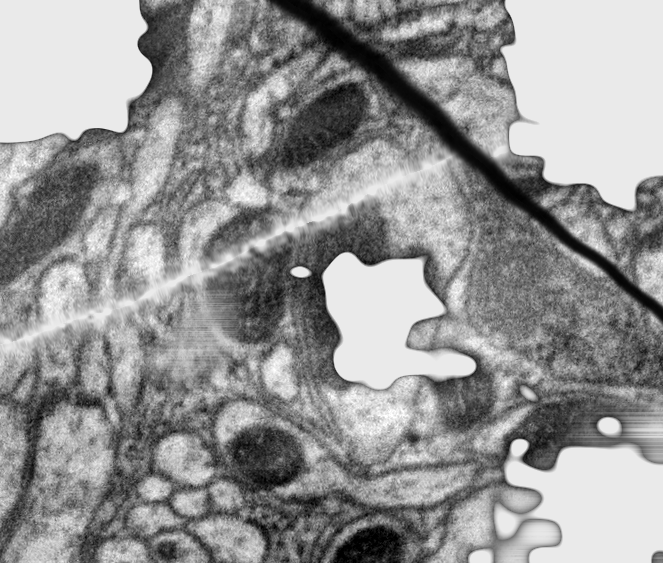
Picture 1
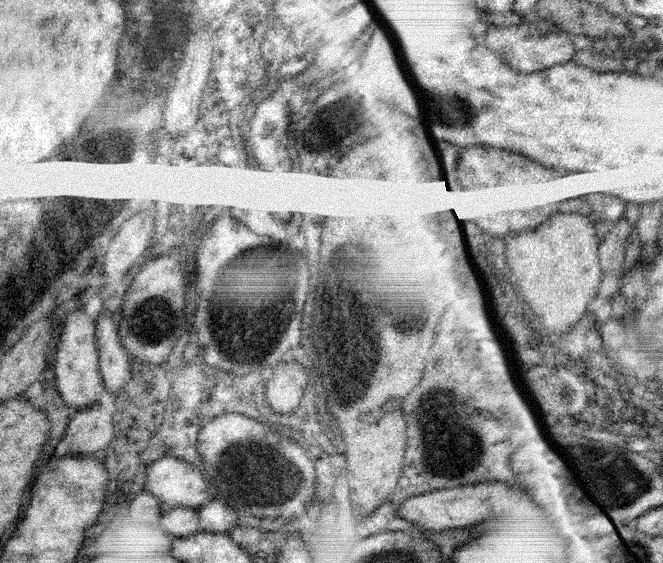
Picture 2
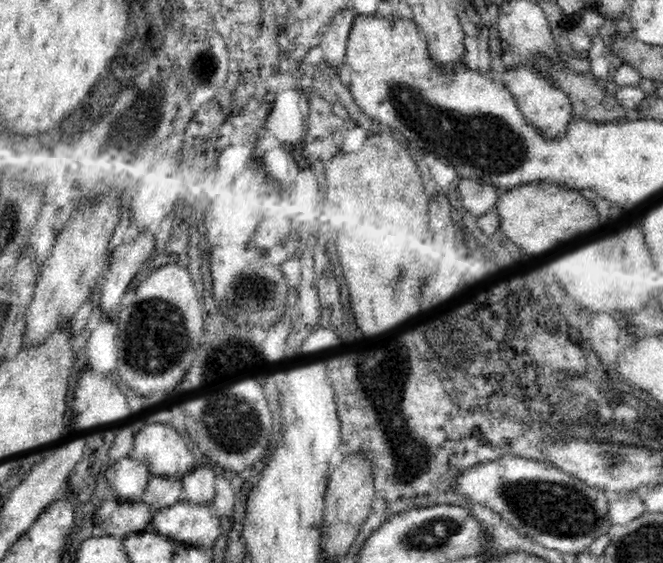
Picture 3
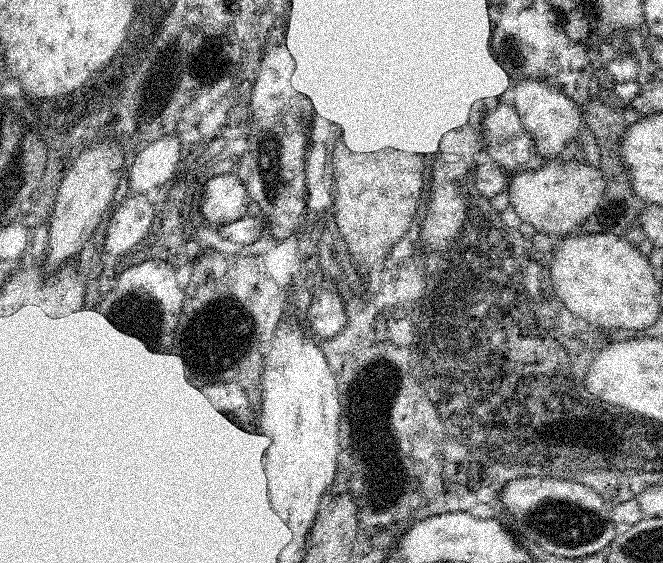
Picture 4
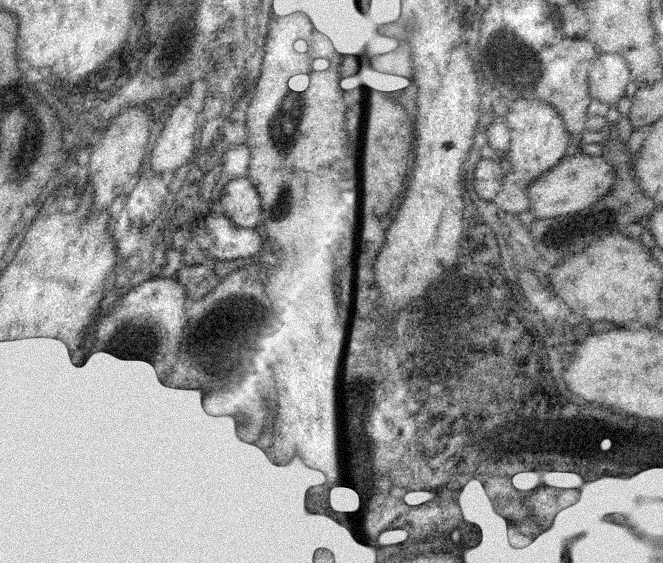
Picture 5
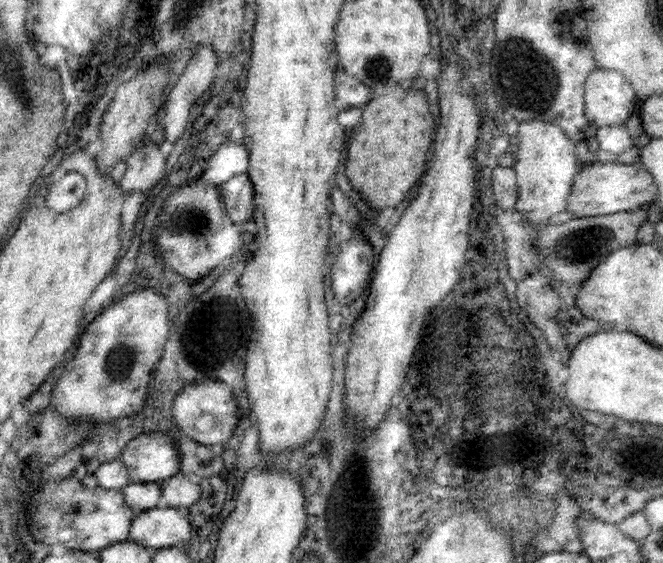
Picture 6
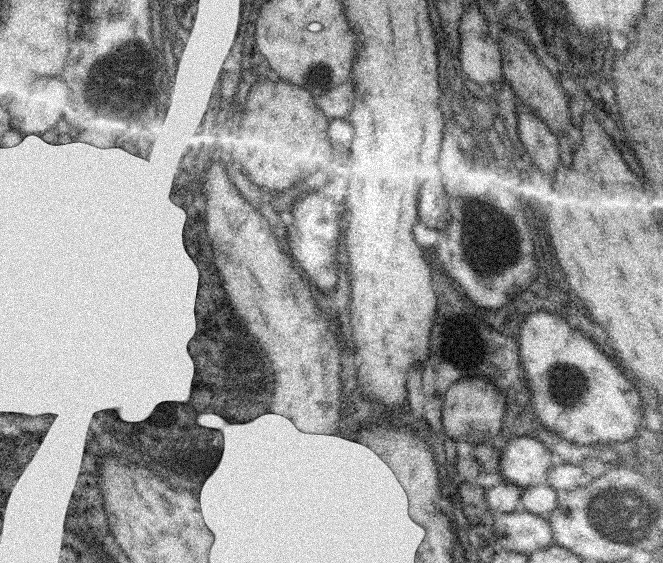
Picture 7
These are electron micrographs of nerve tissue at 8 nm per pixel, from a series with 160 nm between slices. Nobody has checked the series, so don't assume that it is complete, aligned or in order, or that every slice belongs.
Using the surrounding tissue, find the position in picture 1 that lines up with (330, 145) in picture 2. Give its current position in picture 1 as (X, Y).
(324, 142)

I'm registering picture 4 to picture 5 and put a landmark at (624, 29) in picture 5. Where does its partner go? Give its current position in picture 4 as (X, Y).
(627, 35)

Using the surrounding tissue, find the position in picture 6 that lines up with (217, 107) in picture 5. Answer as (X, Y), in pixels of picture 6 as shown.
(212, 102)

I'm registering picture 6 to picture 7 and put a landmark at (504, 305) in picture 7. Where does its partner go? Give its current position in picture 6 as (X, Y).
(172, 300)

